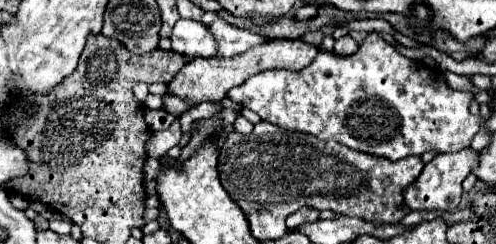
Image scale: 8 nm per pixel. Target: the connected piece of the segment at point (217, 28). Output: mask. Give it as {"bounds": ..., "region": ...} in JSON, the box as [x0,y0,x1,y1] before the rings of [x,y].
{"bounds":[210,19,268,57],"region":[[[216,19],[216,21],[210,25],[210,31],[212,31],[214,39],[218,41],[218,47],[220,47],[220,55],[222,55],[222,57],[240,55],[240,53],[248,51],[250,47],[254,47],[256,43],[268,41],[266,37],[256,35],[256,33],[252,33],[252,31],[244,31],[244,29],[232,27],[232,25],[224,23],[222,19]]]}

